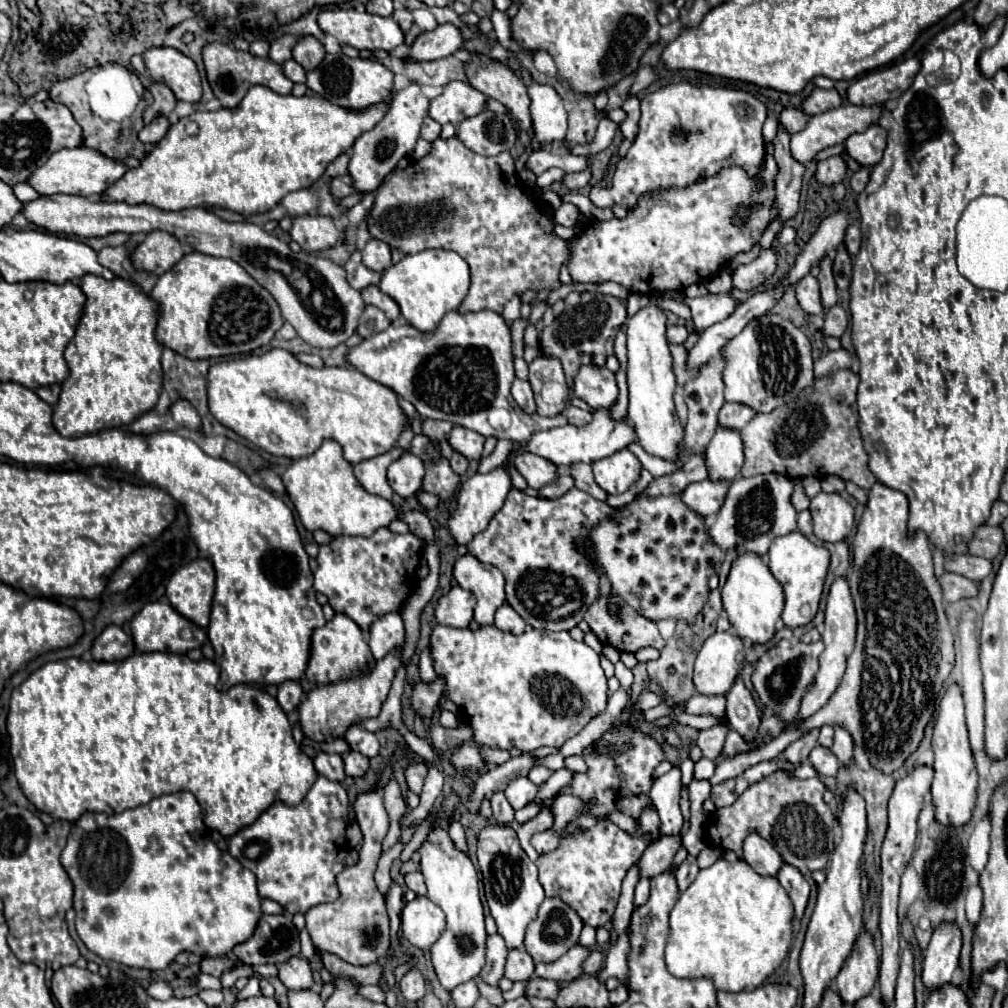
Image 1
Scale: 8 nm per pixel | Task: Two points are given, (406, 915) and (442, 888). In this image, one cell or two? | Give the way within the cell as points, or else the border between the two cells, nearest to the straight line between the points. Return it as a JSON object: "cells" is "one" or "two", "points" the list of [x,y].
{"cells":"two","points":[[427,895],[427,898],[439,906],[446,916],[445,931],[430,949]]}

